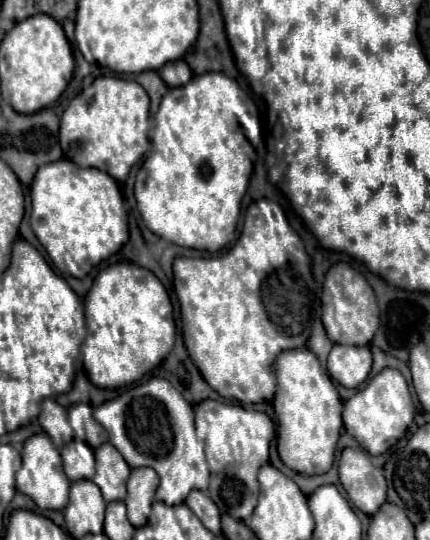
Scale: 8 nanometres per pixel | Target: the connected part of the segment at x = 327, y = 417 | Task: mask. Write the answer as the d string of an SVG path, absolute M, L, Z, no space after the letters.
M309 349L283 351L275 359L277 393L273 407L277 413L277 445L281 461L303 475L327 473L333 465L335 445L343 427L341 409L343 401L331 381L321 369L319 359Z

